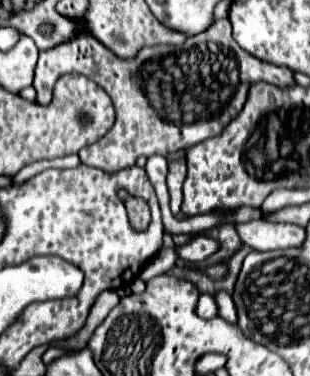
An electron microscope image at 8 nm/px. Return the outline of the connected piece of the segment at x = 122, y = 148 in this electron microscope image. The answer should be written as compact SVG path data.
M218 20L204 32L190 36L184 44L180 46L144 46L136 58L126 58L120 60L116 54L112 54L102 42L98 42L92 34L74 34L70 42L64 42L62 46L54 46L50 50L40 52L40 60L36 66L36 76L34 76L34 88L38 92L36 102L46 106L48 104L48 90L54 88L56 80L62 74L70 72L80 72L94 80L100 88L106 90L106 94L112 98L114 110L116 110L116 122L114 128L108 130L108 134L98 140L96 144L90 144L80 150L80 162L86 166L100 168L104 172L118 172L124 168L130 168L136 164L138 156L168 156L178 150L186 150L206 138L218 136L232 118L242 110L246 102L246 94L250 84L254 82L268 82L274 86L292 86L294 84L294 74L290 68L284 66L274 66L266 64L250 54L246 54L232 38L232 26L230 20Z

